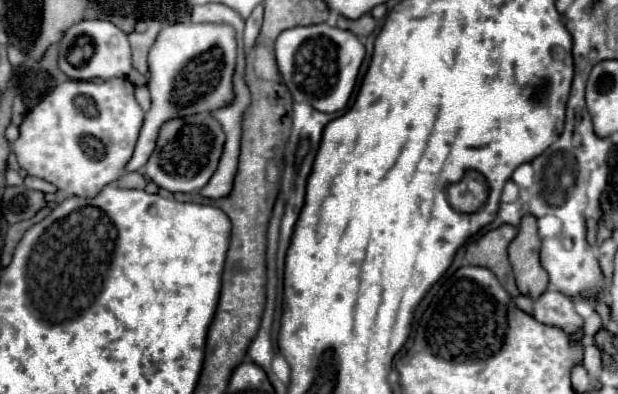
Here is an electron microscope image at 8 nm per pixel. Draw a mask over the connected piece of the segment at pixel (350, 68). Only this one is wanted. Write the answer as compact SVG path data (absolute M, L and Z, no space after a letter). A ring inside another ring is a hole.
M314 24L314 26L296 26L284 30L276 40L276 62L284 84L288 86L294 102L306 102L320 112L338 112L346 108L352 90L356 86L356 78L364 60L364 46L362 42L348 30L330 28L328 24Z

